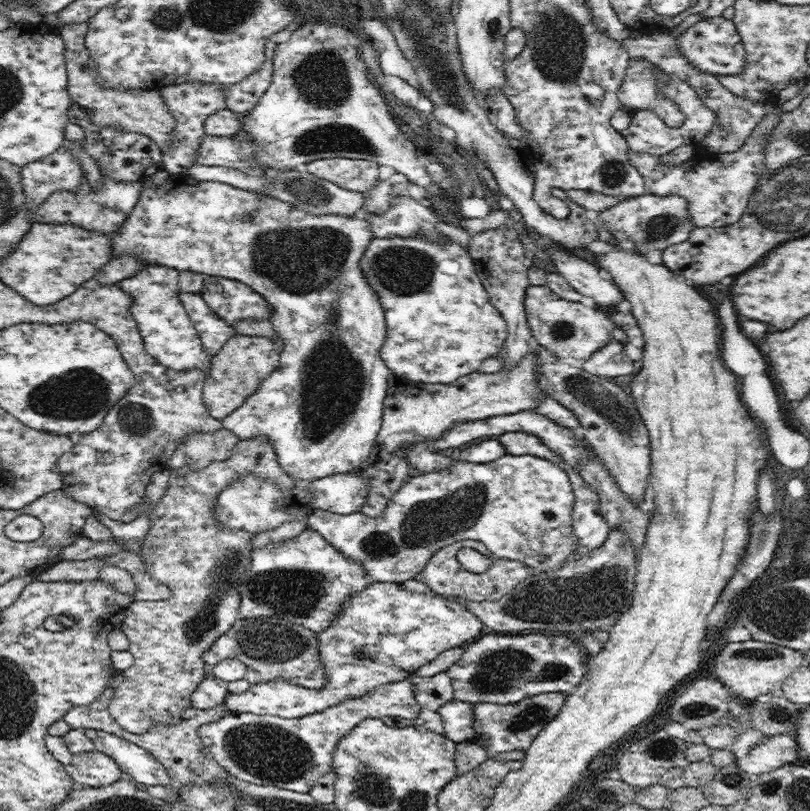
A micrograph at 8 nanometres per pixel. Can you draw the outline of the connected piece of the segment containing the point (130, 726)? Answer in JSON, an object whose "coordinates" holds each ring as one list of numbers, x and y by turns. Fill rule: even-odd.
{"coordinates":[[266,437,239,439,230,458,226,458,224,462,212,462,202,470,194,471,190,466,169,469,167,487,149,516,152,519,152,528,141,542,138,553,150,577,168,586,172,596,168,600,142,601,128,606,126,618,119,628,128,637,133,664,127,670,114,673,109,681,109,686,113,688,109,713,116,723,128,732,144,734,150,731,156,722,178,724,183,720,182,713,191,706,192,693,205,679,206,664,202,659,204,652,239,619,238,579,248,568,250,555,254,550,251,540,256,535,222,527,213,514,220,491,244,475,268,479,284,490,288,490,295,483,279,465,274,445]]}

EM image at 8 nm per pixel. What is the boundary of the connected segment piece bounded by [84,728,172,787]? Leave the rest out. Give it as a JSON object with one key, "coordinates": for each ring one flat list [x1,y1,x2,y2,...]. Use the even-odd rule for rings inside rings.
{"coordinates":[[92,728,84,729,85,735,95,744,94,750,103,752,116,761,123,773,128,773,138,785,169,787,172,779,166,767,141,746,122,738]]}

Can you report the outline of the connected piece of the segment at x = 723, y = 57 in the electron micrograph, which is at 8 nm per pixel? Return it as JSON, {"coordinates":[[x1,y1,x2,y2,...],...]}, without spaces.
{"coordinates":[[722,15,703,18,678,34,679,50,696,69,714,75,740,74,746,66,746,52,741,36,733,23]]}

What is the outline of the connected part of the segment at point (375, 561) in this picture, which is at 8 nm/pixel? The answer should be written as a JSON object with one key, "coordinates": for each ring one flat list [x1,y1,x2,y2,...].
{"coordinates":[[507,453,504,457,498,458,493,462,486,462,484,465,466,462,460,459,444,471,437,470,437,472,428,474,421,473,419,476,408,478,408,480,400,487,400,490,396,491,396,494,391,498,391,501,388,502,384,512,379,514,376,518,365,515,361,510,353,512,352,514,336,514,330,511,313,509,313,511,307,516,307,519,308,527,322,535,322,538,324,538,326,542,329,542,329,544,334,546,334,548,340,551,346,558,349,558,354,562,361,562,365,573,372,580,381,583,401,584,405,580,414,579,415,576,426,566,429,558,433,554,436,554,437,550,453,544,454,542,468,539,482,542,486,545,488,550,490,550,491,556,520,561,526,564,526,566,529,566,532,572,547,571,548,569,559,567,570,555,575,554,576,547,578,546,578,539,576,539,574,531,572,531,573,526,571,521,574,501,574,493,571,487,571,482,569,481,569,476,556,464,553,464,544,458,537,458,528,454,515,456]]}

